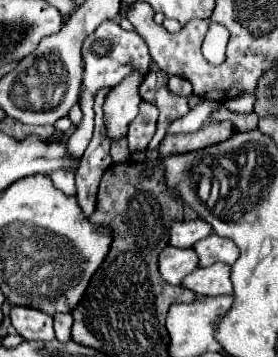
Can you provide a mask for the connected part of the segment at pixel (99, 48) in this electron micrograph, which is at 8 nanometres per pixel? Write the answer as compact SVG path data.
M105 21L101 23L85 41L83 41L83 63L85 63L85 73L83 73L83 99L81 99L81 111L83 111L83 121L77 125L77 129L73 131L73 135L67 141L67 151L71 153L71 157L81 159L83 151L87 149L91 135L93 135L93 93L101 87L101 85L109 85L115 87L117 83L121 83L125 77L129 77L133 71L139 71L141 77L145 77L151 71L151 63L153 57L149 53L147 43L135 33L135 31L125 31L119 23L115 21Z

